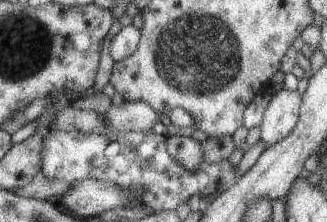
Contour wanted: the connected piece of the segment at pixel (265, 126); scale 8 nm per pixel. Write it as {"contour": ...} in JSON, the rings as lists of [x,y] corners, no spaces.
{"contour":[[[281,90],[271,94],[271,98],[259,122],[259,142],[266,147],[282,140],[293,130],[299,119],[302,96],[296,90]]]}

